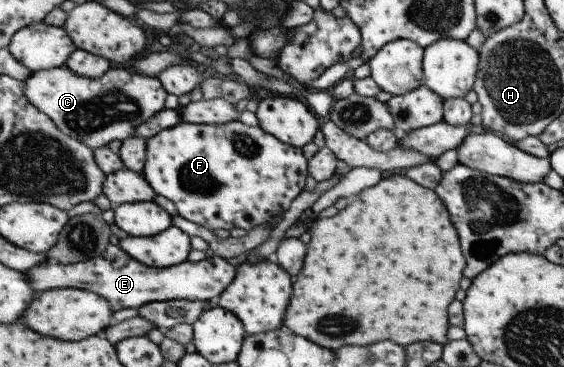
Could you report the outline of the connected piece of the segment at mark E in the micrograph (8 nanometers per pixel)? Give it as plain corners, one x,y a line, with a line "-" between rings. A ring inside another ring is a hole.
119,245
106,247
105,254
101,258
75,264
49,260
26,273
37,294
56,288
88,290
104,296
113,311
128,309
128,307
138,310
149,303
170,300
217,302
218,297
235,280
236,274
236,266
233,267
226,258
216,255
200,262
185,261
169,268
151,268
134,259

